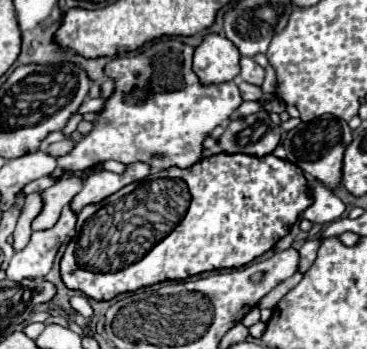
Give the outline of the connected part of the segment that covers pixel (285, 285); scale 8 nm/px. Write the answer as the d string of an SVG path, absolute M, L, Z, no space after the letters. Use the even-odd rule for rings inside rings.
M296 272L292 278L284 280L280 286L276 286L272 292L268 292L268 294L260 300L258 308L260 308L260 310L264 310L264 308L274 308L274 306L282 300L282 296L284 296L288 290L292 290L300 280L302 280L302 274L300 274L300 272Z

